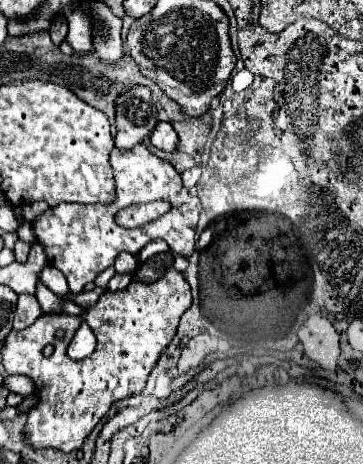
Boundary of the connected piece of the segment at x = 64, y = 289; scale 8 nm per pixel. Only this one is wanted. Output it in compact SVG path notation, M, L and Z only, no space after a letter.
M46 265L40 273L40 279L48 285L50 291L54 291L56 295L70 295L70 287L66 285L66 277L62 271L54 269L52 265Z

